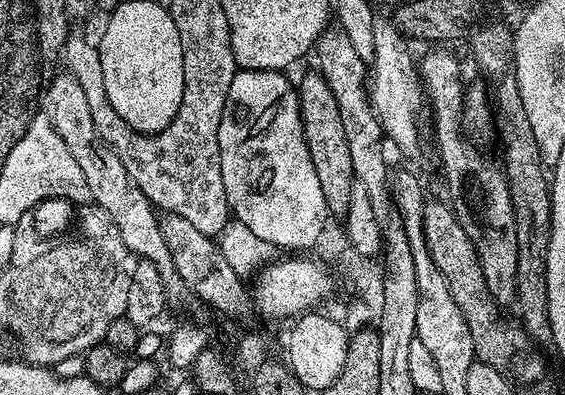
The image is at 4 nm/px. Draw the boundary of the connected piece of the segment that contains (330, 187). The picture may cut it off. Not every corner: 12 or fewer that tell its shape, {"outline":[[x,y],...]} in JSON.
{"outline":[[319,70],[298,80],[304,137],[328,213],[345,217],[354,165]]}

